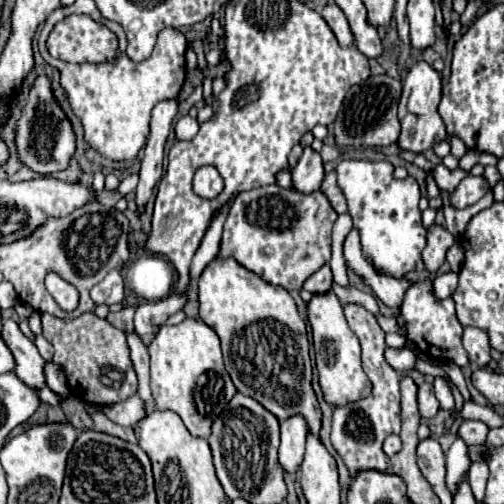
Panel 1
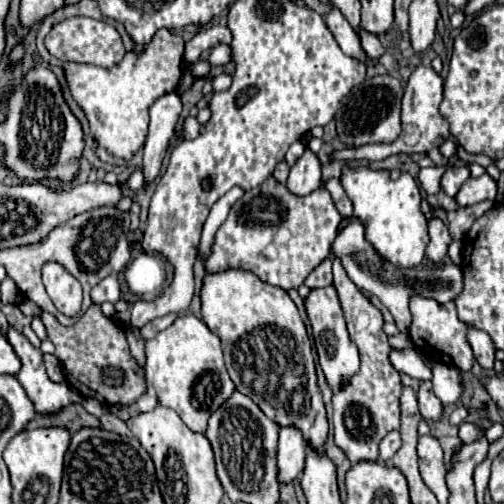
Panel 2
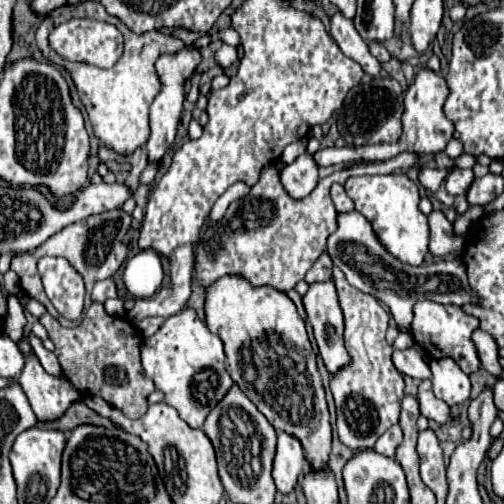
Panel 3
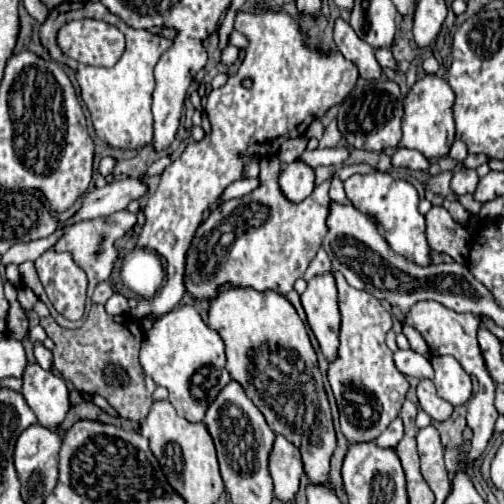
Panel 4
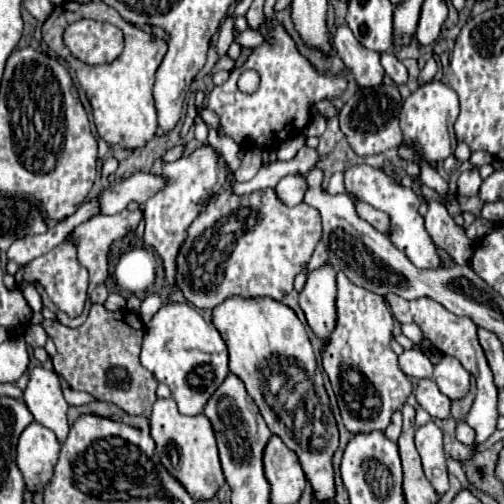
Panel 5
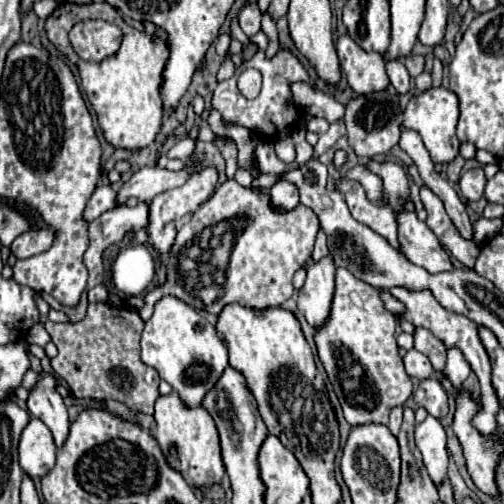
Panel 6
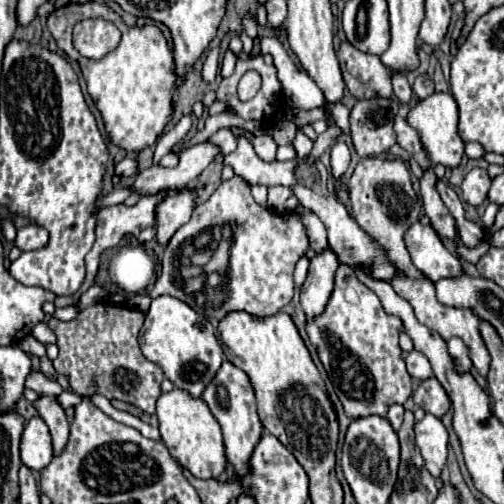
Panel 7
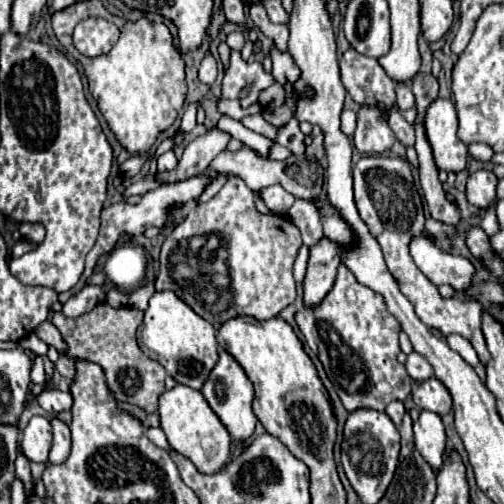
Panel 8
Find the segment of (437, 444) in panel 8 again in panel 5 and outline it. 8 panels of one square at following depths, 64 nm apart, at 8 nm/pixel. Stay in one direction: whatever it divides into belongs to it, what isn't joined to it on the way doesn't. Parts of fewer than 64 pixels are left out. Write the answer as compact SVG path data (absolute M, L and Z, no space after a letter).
M430 420L428 424L416 430L416 448L422 458L424 474L442 496L448 490L448 470L446 470L446 454L444 454L444 436L442 430Z

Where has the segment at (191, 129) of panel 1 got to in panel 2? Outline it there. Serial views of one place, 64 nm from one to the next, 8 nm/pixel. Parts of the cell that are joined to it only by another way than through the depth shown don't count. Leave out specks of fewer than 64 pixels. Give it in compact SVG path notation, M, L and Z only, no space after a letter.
M188 116L186 122L184 122L184 138L186 138L186 140L192 140L192 138L198 136L198 132L200 132L198 120L196 120L194 116Z

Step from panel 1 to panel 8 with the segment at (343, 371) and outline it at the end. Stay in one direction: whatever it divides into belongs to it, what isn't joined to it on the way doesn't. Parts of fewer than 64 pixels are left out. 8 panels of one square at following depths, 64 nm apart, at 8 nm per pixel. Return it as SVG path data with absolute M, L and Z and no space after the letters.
M320 238L314 246L310 246L308 270L304 278L306 306L320 304L320 300L330 292L338 266L340 266L340 254L338 254L338 246L332 240Z

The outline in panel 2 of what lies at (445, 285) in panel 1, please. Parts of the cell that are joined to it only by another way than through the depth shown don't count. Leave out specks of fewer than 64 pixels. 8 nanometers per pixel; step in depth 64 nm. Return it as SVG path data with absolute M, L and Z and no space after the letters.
M348 218L348 224L340 228L338 236L332 242L332 254L338 258L348 274L348 278L364 292L376 296L394 316L396 326L400 332L406 332L412 322L410 314L410 298L422 296L432 298L438 304L446 304L450 300L456 300L458 294L464 290L464 274L462 268L456 264L438 264L438 266L426 266L426 268L400 268L390 264L386 258L378 254L378 250L366 240L366 230L360 218Z

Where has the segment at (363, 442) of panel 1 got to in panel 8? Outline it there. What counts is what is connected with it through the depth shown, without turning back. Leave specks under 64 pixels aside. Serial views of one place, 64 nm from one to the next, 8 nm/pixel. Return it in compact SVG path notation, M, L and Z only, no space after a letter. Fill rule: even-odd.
M340 264L334 286L326 294L326 298L312 308L304 306L302 310L298 310L294 320L300 328L300 332L304 334L308 346L312 350L316 346L318 358L348 412L354 412L356 408L384 410L392 400L404 400L410 394L412 378L408 376L404 364L398 364L398 360L396 360L396 356L400 352L400 346L398 346L400 322L388 312L384 298L378 292L370 290L368 286L362 286L344 264ZM380 384L386 384L388 390L378 390Z

